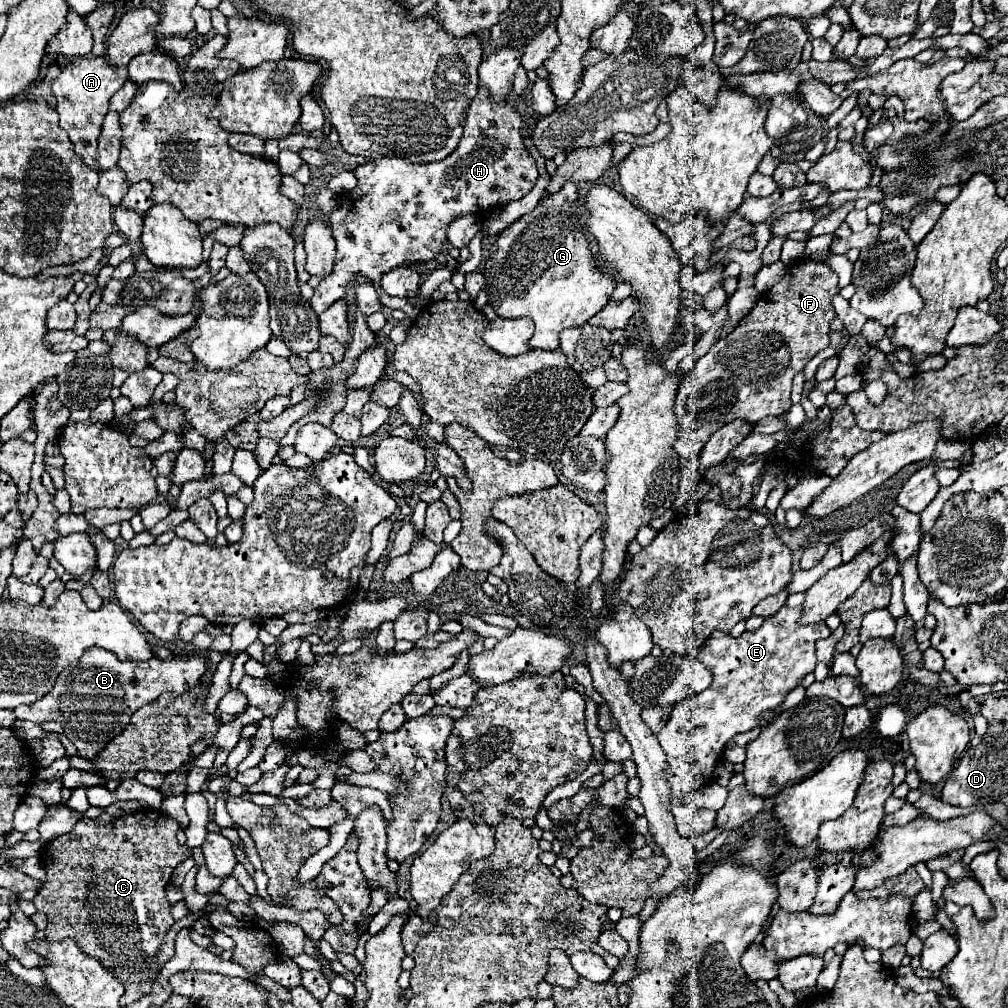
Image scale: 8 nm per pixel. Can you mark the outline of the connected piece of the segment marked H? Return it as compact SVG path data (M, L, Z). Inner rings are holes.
M479 88L479 94L473 98L467 110L461 142L455 148L455 152L449 154L445 160L433 164L411 164L401 158L381 158L359 166L355 170L359 184L345 196L341 196L339 200L341 206L329 216L333 238L337 242L337 256L333 274L329 274L329 278L323 278L319 282L313 298L309 300L313 312L321 314L335 300L343 298L347 282L357 274L363 274L367 280L377 284L381 280L381 274L395 266L433 260L441 252L441 244L447 240L447 226L455 216L461 214L487 216L499 204L503 206L523 198L535 186L539 174L535 160L531 158L521 140L519 128L521 128L521 114L509 102L491 104L489 92L485 88Z

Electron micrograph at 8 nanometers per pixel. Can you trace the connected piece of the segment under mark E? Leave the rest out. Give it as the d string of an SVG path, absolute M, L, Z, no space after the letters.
M783 606L777 610L777 614L769 616L761 624L761 628L757 628L755 632L743 632L739 638L733 638L725 632L713 632L705 640L705 644L695 652L695 658L701 664L705 664L705 668L713 674L713 682L701 694L695 694L695 696L689 696L689 698L683 698L681 702L677 702L669 714L667 724L657 734L659 744L667 754L665 778L671 786L671 804L673 806L683 804L683 800L689 792L693 792L713 780L711 776L713 776L717 762L723 756L723 748L735 734L757 728L761 716L775 710L785 700L787 692L797 688L799 682L809 672L813 672L813 668L817 664L815 642L819 638L827 638L831 634L831 630L825 626L825 622L801 626L799 614L801 614L801 608Z

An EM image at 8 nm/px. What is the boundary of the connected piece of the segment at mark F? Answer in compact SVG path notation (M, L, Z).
M799 260L791 264L779 284L763 292L753 306L753 310L741 320L741 324L727 336L711 346L711 350L697 360L695 368L685 374L677 398L675 398L675 418L677 418L677 440L673 450L689 460L701 452L701 446L707 442L713 430L719 430L723 424L733 420L741 422L759 422L767 416L781 416L791 408L791 382L803 370L803 366L821 350L829 346L831 320L837 316L831 300L839 294L837 274L825 262Z

